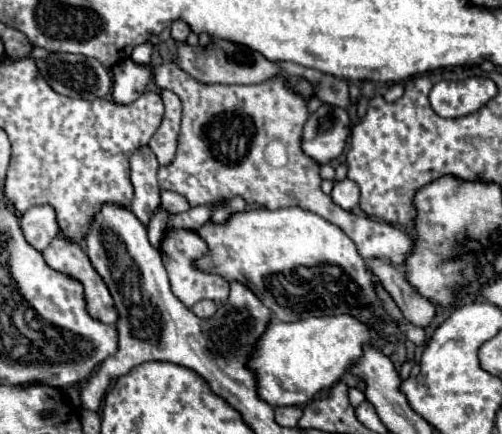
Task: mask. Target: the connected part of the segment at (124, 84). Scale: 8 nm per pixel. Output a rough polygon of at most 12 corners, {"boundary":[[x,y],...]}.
{"boundary":[[115,63],[113,101],[133,103],[151,81],[151,65]]}

